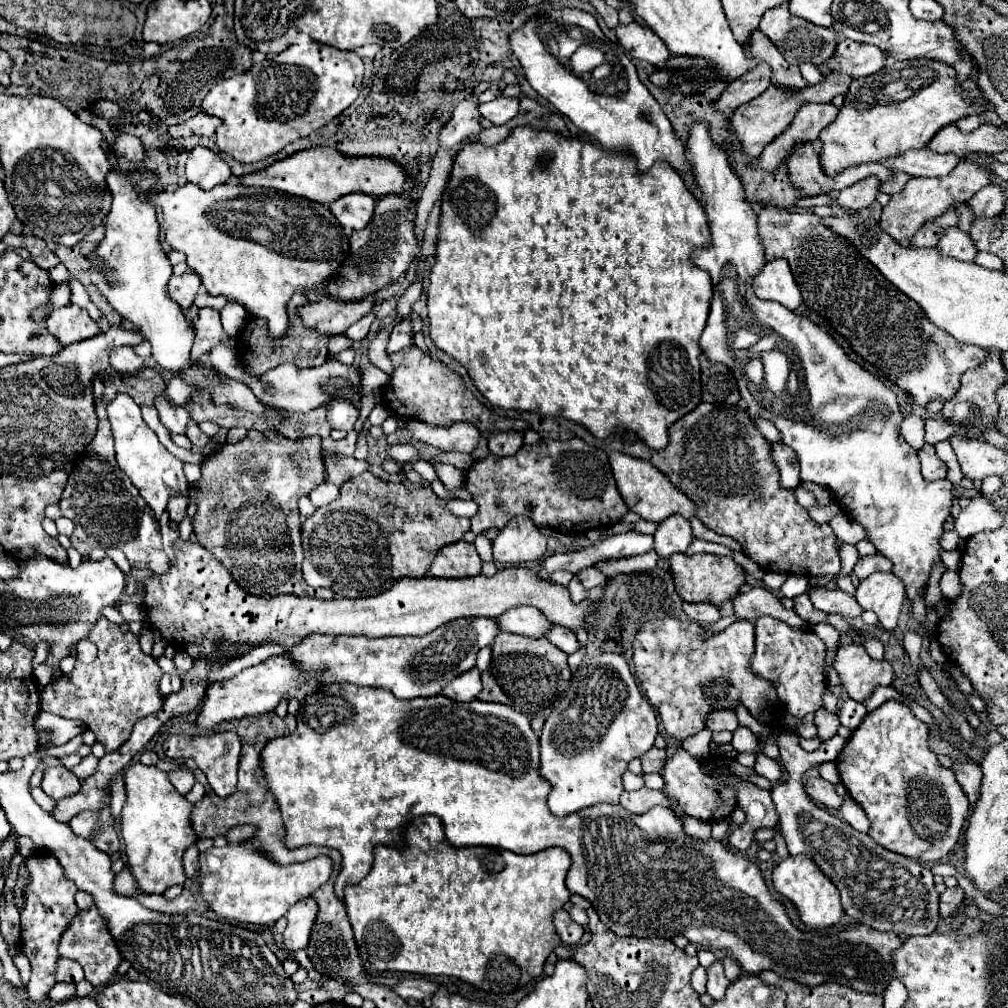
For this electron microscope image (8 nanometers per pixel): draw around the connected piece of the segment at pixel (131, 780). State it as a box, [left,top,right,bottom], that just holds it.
[121,763,197,895]

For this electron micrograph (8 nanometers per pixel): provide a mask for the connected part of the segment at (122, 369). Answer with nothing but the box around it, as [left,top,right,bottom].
[109,347,145,375]

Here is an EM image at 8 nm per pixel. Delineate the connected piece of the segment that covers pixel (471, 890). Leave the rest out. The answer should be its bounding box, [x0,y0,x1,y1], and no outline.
[345,815,571,993]

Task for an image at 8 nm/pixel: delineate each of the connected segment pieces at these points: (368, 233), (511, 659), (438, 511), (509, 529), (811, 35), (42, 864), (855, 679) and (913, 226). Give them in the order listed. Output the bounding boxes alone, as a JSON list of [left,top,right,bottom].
[[329,195,417,301],[489,633,571,717],[303,473,469,597],[493,515,547,563],[759,1,837,65],[21,855,79,1001],[833,643,895,701],[881,159,991,245]]

